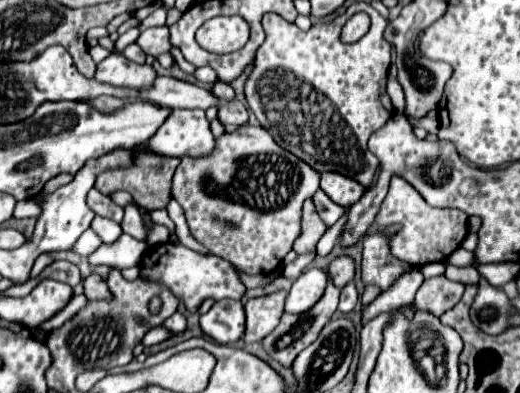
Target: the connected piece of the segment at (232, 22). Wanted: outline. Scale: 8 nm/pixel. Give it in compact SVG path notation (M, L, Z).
M217 16L213 20L207 20L197 30L197 42L215 54L227 54L235 52L245 46L245 40L249 38L249 28L245 20L239 16Z

